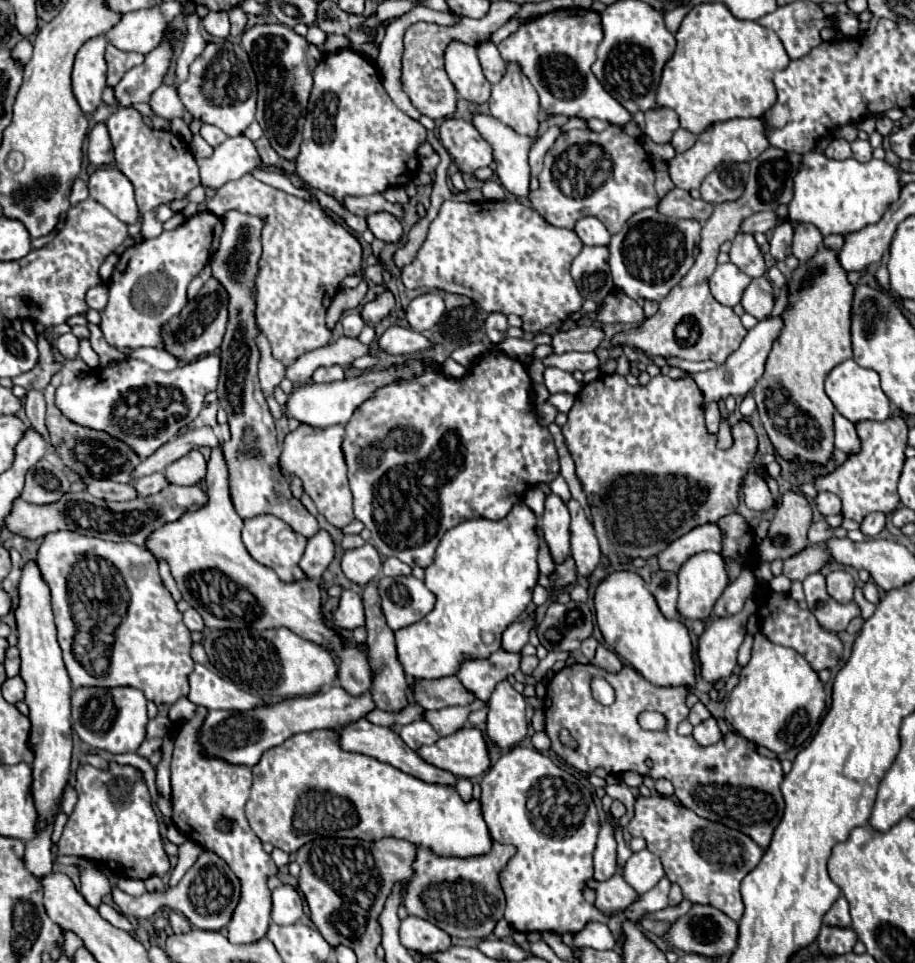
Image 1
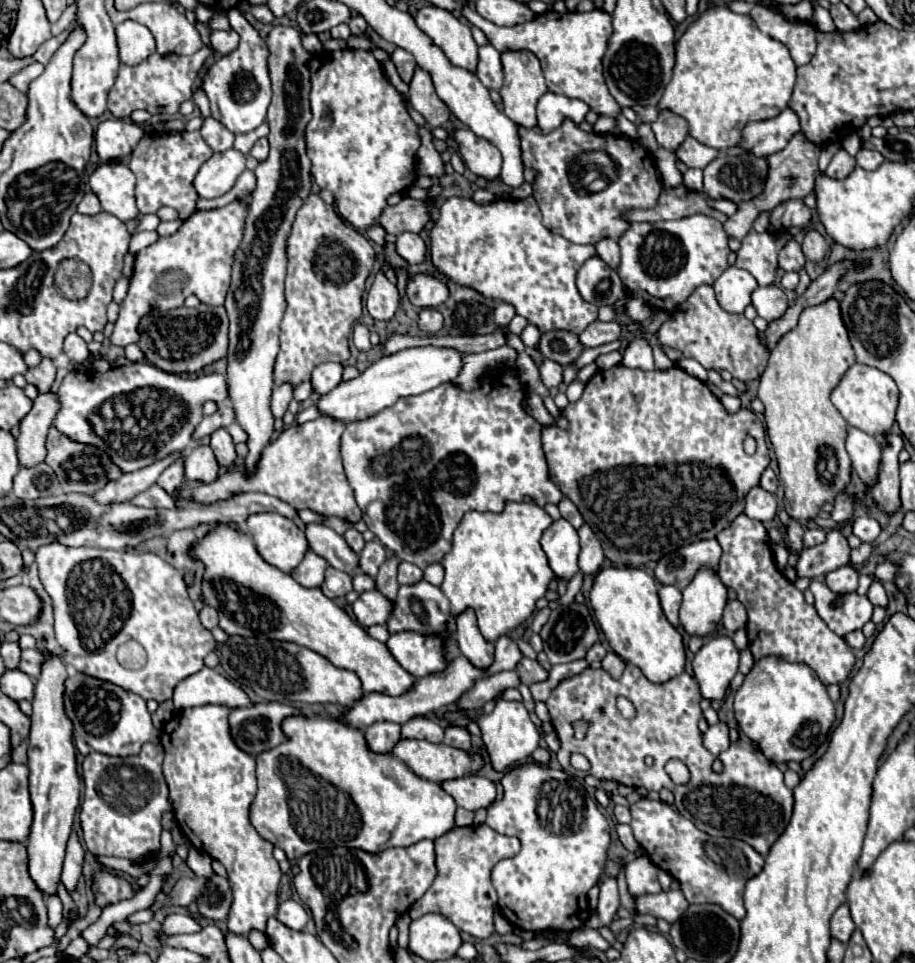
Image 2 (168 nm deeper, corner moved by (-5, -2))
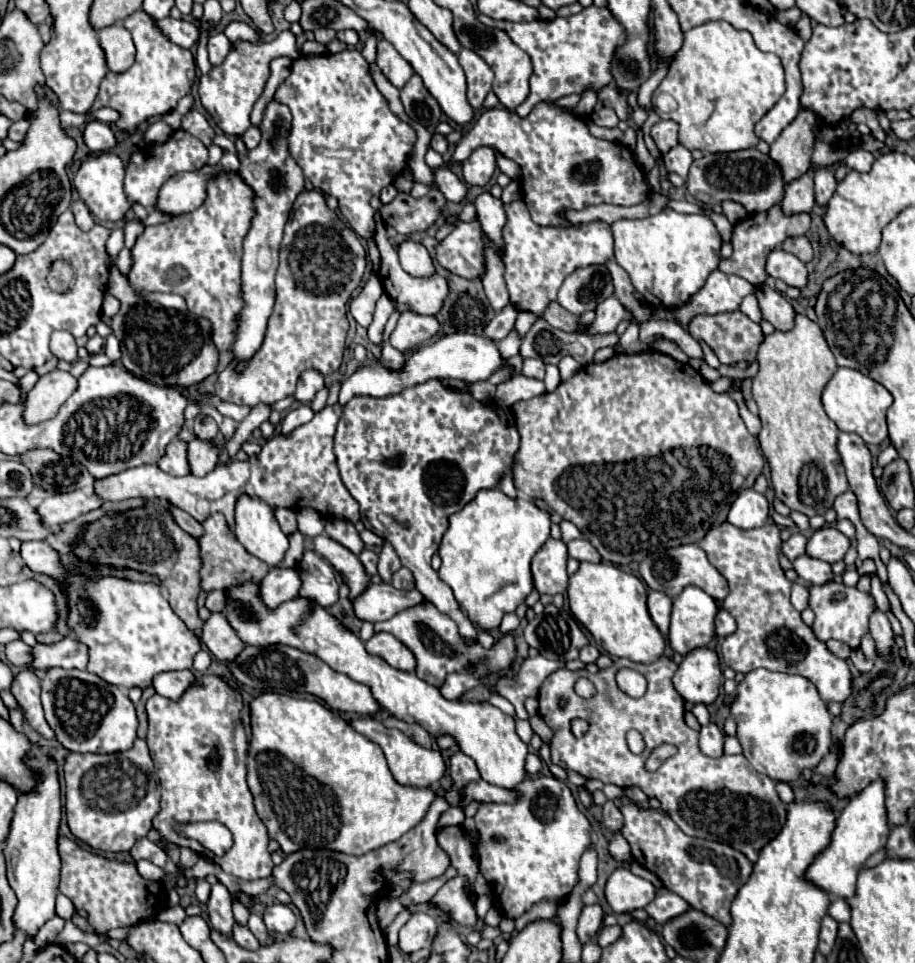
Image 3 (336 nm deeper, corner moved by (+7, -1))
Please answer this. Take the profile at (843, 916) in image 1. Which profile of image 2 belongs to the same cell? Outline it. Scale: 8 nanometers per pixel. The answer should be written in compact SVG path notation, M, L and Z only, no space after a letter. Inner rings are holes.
M844 903L844 905L838 907L838 911L830 919L830 933L832 933L834 939L838 939L842 943L848 943L852 931L854 931L854 921L850 919L850 911Z

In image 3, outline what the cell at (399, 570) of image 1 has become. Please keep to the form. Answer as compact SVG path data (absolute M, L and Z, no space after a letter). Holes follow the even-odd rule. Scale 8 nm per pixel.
M400 568L398 572L394 572L392 586L394 586L394 588L398 588L398 590L412 590L412 588L414 588L412 572L410 572L408 568Z

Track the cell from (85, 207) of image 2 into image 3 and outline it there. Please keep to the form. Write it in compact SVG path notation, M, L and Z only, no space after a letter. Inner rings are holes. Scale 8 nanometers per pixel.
M74 200L72 206L70 206L70 210L72 210L72 214L74 214L76 224L78 224L80 230L86 232L86 230L90 230L90 228L94 226L94 218L92 218L88 206L86 206L82 200Z

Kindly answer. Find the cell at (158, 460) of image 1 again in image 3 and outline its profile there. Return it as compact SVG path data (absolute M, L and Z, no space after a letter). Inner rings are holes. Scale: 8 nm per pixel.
M82 490L66 492L66 494L56 494L52 498L46 498L36 510L42 516L42 522L46 526L58 526L70 520L76 520L78 516L96 510L102 506L102 498L98 498L96 492L84 494Z

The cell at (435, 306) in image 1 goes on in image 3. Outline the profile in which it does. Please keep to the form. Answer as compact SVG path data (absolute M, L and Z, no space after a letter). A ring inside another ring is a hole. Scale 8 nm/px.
M408 310L408 312L400 314L400 320L390 336L390 344L400 352L408 352L416 344L430 340L438 332L438 328L440 326L438 326L436 318L414 314Z

